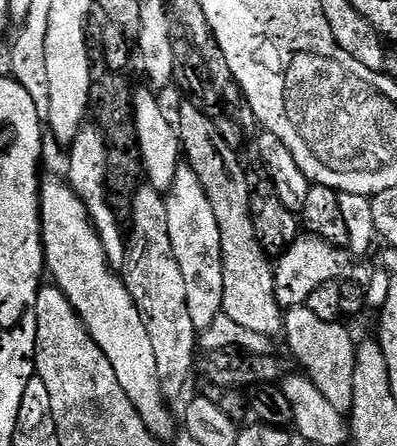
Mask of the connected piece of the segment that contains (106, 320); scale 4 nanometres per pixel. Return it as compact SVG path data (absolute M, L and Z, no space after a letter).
M64 180L49 181L39 189L39 220L41 223L41 243L45 247L45 267L48 276L53 276L52 284L65 294L65 298L73 310L85 324L86 331L95 339L102 354L107 358L113 372L119 379L119 387L128 393L134 408L141 414L144 424L157 425L161 421L160 413L164 411L166 400L161 391L161 376L155 367L155 351L151 347L151 339L141 319L141 312L136 309L131 295L128 293L120 276L110 265L103 243L89 222L89 213L85 204L74 195Z

